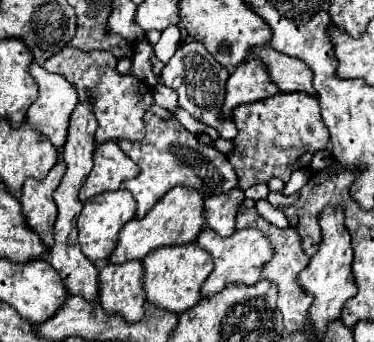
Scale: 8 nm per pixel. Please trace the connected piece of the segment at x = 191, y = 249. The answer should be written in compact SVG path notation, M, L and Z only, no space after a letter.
M189 243L185 247L161 247L161 251L149 253L143 261L143 267L145 267L143 273L145 301L163 311L181 315L183 311L199 303L201 287L211 273L213 261L205 251L201 251L197 243Z

